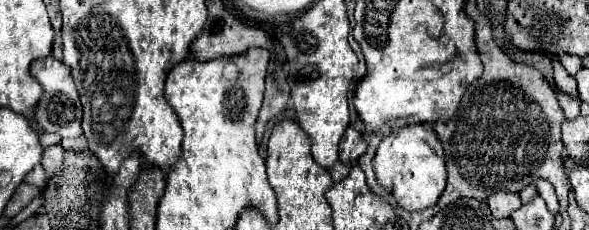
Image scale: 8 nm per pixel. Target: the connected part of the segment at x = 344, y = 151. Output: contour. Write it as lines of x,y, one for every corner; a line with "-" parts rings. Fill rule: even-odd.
347,127
347,131
339,141
339,161
341,163
357,161
365,153
365,149
367,149
367,143
363,141
361,133
355,131
353,127

